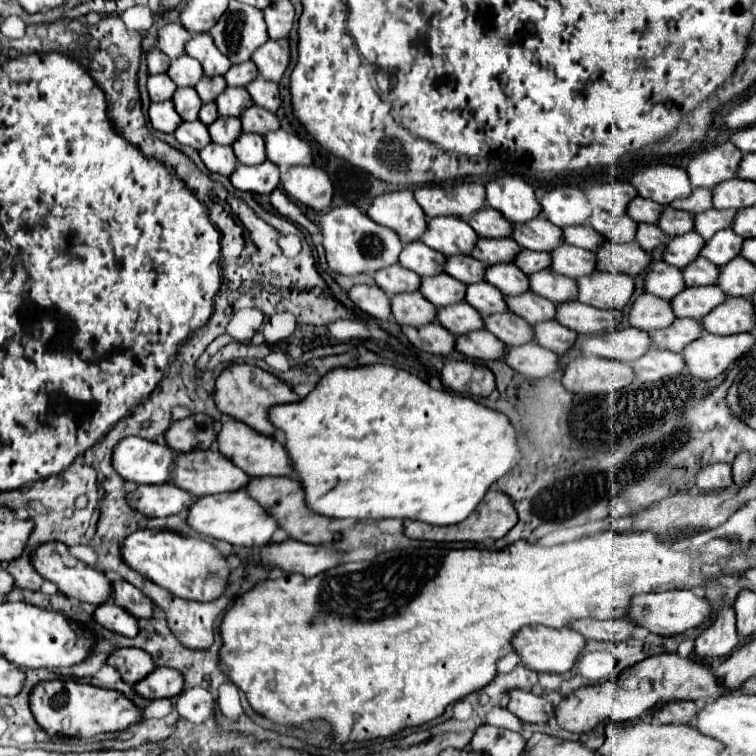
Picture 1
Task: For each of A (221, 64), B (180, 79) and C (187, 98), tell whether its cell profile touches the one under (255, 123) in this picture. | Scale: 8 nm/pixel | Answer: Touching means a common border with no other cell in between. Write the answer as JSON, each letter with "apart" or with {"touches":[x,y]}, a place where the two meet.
{"A":"apart","B":"apart","C":"apart"}

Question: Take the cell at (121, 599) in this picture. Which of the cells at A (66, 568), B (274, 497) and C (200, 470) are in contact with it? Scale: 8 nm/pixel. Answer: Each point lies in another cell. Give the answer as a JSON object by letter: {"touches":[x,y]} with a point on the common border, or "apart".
{"A":{"touches":[112,591]},"B":"apart","C":"apart"}

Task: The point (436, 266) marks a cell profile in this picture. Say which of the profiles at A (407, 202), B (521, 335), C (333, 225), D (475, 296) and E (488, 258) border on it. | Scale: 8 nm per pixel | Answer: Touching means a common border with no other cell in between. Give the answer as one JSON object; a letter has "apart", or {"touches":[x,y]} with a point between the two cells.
{"A":{"touches":[410,241]},"B":"apart","C":{"touches":[399,253]},"D":"apart","E":"apart"}

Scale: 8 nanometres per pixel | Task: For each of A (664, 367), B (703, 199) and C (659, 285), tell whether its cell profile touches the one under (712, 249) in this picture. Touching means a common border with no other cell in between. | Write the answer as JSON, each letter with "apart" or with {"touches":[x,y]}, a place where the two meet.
{"A":"apart","B":"apart","C":"apart"}

